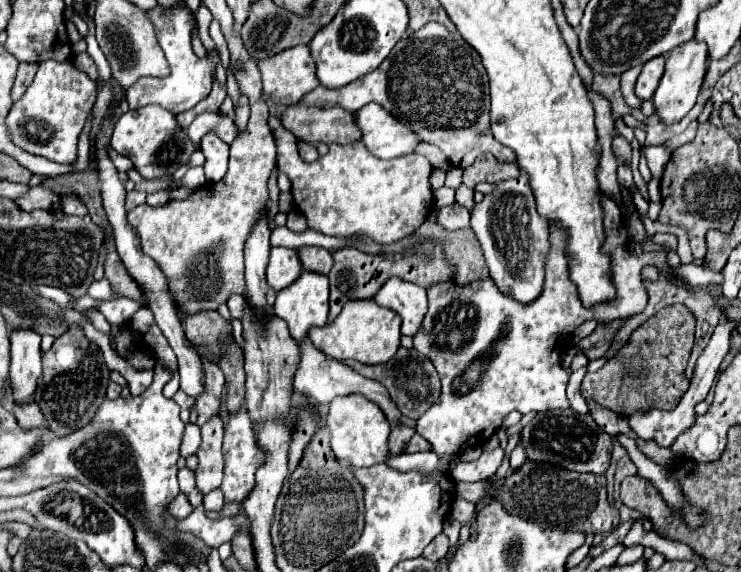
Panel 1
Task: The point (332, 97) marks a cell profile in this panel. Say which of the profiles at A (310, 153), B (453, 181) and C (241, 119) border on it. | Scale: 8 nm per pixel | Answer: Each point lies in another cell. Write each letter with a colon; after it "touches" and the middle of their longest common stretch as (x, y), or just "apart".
A: apart
B: touches (457, 167)
C: apart

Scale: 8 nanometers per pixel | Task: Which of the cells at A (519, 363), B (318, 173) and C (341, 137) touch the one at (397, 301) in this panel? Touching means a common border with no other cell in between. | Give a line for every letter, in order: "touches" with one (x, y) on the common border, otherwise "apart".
A: touches (425, 313)
B: apart
C: apart

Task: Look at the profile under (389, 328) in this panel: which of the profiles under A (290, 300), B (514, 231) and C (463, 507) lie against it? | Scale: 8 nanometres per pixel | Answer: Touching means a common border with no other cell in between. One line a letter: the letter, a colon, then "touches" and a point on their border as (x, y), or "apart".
A: touches (317, 325)
B: apart
C: apart

